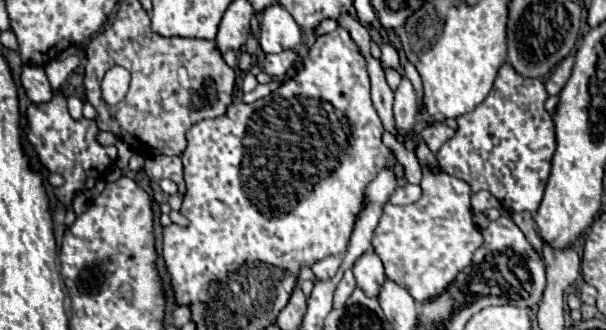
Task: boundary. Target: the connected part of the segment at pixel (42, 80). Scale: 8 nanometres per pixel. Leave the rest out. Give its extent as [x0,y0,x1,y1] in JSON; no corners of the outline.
[19,64,53,102]

